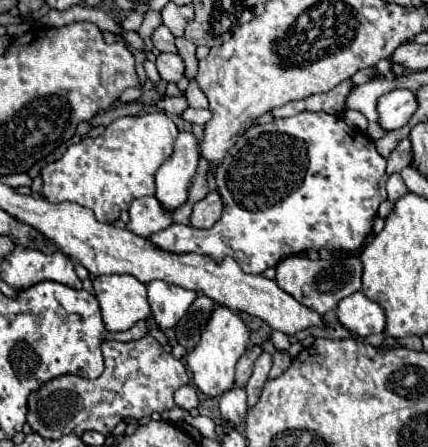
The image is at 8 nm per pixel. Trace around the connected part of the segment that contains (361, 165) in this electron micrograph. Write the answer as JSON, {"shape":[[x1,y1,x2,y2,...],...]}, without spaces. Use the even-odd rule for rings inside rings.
{"shape":[[301,111,293,117,279,117,279,119,273,119,271,123,267,125,251,125,241,137,239,141,231,147,231,151,227,153,223,165,217,169,215,173,215,183,217,183,217,191,223,199,223,215,221,219,209,227,209,229,197,229,197,227,191,227,191,225,179,225,179,223,173,223,171,227,155,233,151,237,151,241,157,245,157,247,163,247,165,251,175,251,175,253,183,253,183,251,191,251,191,253,201,253,201,255,211,255,213,259,223,259,223,255,231,255,235,257,237,251,241,251,245,257,247,257,247,263,245,261,237,261,241,265,243,271,247,273,263,273,265,269,269,267,275,267,283,257,289,257,289,255,297,255,297,253,305,253,309,249,327,249,327,251,359,251,367,239,367,235,371,233,373,229,373,219,377,215,377,207,381,201,387,199,387,191,385,191,385,181,387,181,387,171,385,171,385,165,387,161,377,153,375,149,375,143,373,139,369,139,365,133,361,131,355,131,353,127,349,127,343,117,339,115,329,115,325,111],[227,235,229,243,225,245,221,241,221,237]]}

